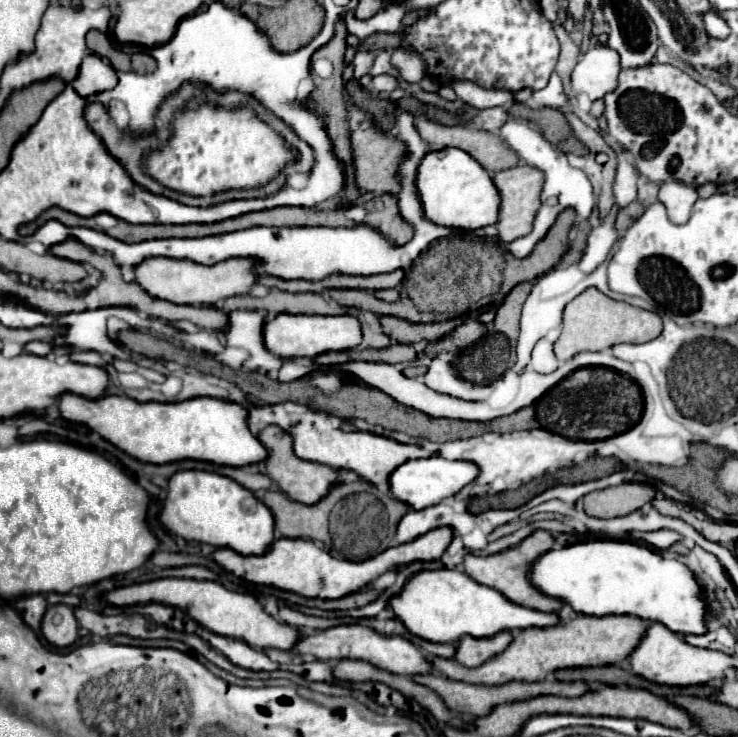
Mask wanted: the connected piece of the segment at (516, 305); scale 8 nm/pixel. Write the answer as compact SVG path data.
M518 285L506 295L506 299L502 301L498 313L496 313L496 319L494 319L494 329L504 333L510 343L514 345L516 339L518 339L518 331L520 331L520 313L522 313L522 305L528 297L528 293L518 293L518 291L524 291L520 289Z

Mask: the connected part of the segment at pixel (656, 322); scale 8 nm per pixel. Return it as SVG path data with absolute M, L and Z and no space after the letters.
M596 287L586 289L572 299L562 317L562 335L554 343L554 355L566 361L582 351L602 351L620 343L646 343L662 333L662 319L646 309L632 307L624 301L614 301L600 293Z

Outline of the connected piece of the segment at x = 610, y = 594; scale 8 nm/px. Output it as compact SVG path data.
M590 539L566 545L562 549L550 549L544 555L540 555L528 573L532 585L542 591L548 597L554 597L558 601L564 601L574 607L574 611L582 615L634 615L644 621L658 621L666 625L674 633L694 633L702 635L706 633L706 613L708 613L708 601L700 597L702 589L694 577L694 573L676 559L666 559L662 553L636 545L630 541L616 541L616 539Z

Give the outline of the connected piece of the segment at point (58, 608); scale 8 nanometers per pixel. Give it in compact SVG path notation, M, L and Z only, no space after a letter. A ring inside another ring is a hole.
M50 605L42 619L42 635L56 647L68 647L78 637L78 621L68 605Z

